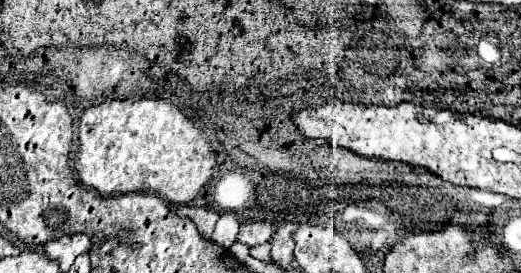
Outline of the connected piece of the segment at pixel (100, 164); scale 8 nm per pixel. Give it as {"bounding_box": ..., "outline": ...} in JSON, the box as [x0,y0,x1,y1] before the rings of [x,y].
{"bounding_box":[74,98,216,204],"outline":[[[106,98],[100,104],[92,104],[84,110],[80,118],[78,132],[78,150],[74,154],[74,170],[78,178],[96,188],[102,196],[130,194],[130,192],[150,192],[160,198],[166,198],[174,204],[190,202],[198,190],[212,176],[216,156],[194,124],[168,100],[164,98],[126,98],[114,100]]]}

